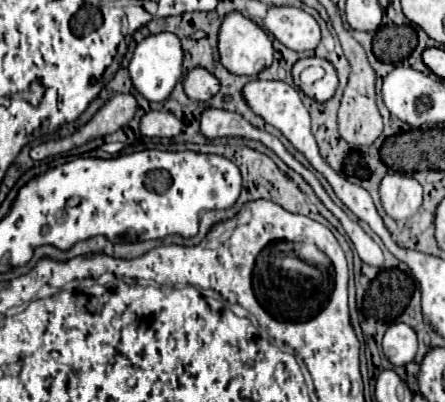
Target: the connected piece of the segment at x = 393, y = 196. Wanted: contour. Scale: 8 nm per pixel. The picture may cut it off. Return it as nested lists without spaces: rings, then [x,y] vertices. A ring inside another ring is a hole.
[[[405,173],[385,175],[379,187],[379,195],[385,213],[397,223],[405,223],[409,217],[413,217],[423,201],[421,185]]]

